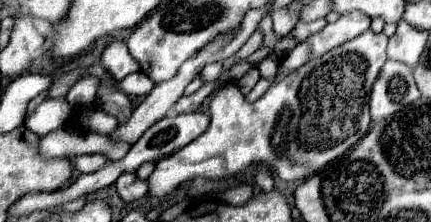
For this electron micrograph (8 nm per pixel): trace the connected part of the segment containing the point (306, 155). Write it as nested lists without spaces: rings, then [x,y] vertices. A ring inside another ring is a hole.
[[[365,31],[353,41],[347,41],[331,49],[323,57],[307,61],[303,67],[287,75],[283,81],[269,87],[269,91],[255,103],[245,103],[243,95],[235,85],[221,89],[211,99],[209,105],[209,115],[211,115],[209,129],[201,137],[197,137],[195,141],[191,141],[189,145],[185,145],[167,159],[161,159],[155,165],[155,171],[147,179],[149,183],[147,197],[165,197],[177,185],[181,185],[183,181],[191,181],[195,177],[223,179],[243,171],[251,163],[265,163],[273,167],[283,181],[303,181],[315,175],[329,161],[343,157],[343,153],[347,153],[351,145],[355,145],[355,141],[359,141],[359,137],[367,133],[371,125],[369,93],[383,63],[387,61],[385,49],[387,49],[387,37],[383,33],[375,35],[373,31]]]

